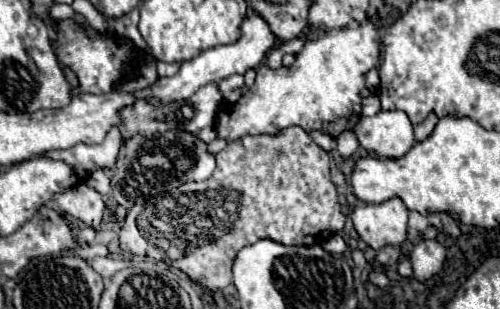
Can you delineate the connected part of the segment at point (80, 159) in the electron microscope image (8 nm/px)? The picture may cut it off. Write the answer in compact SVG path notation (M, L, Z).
M110 128L110 132L106 134L102 144L92 144L92 146L90 144L78 144L78 146L70 148L70 150L46 152L44 156L70 164L74 168L74 174L78 176L78 180L86 182L92 172L112 168L116 164L120 144L122 144L120 130Z

